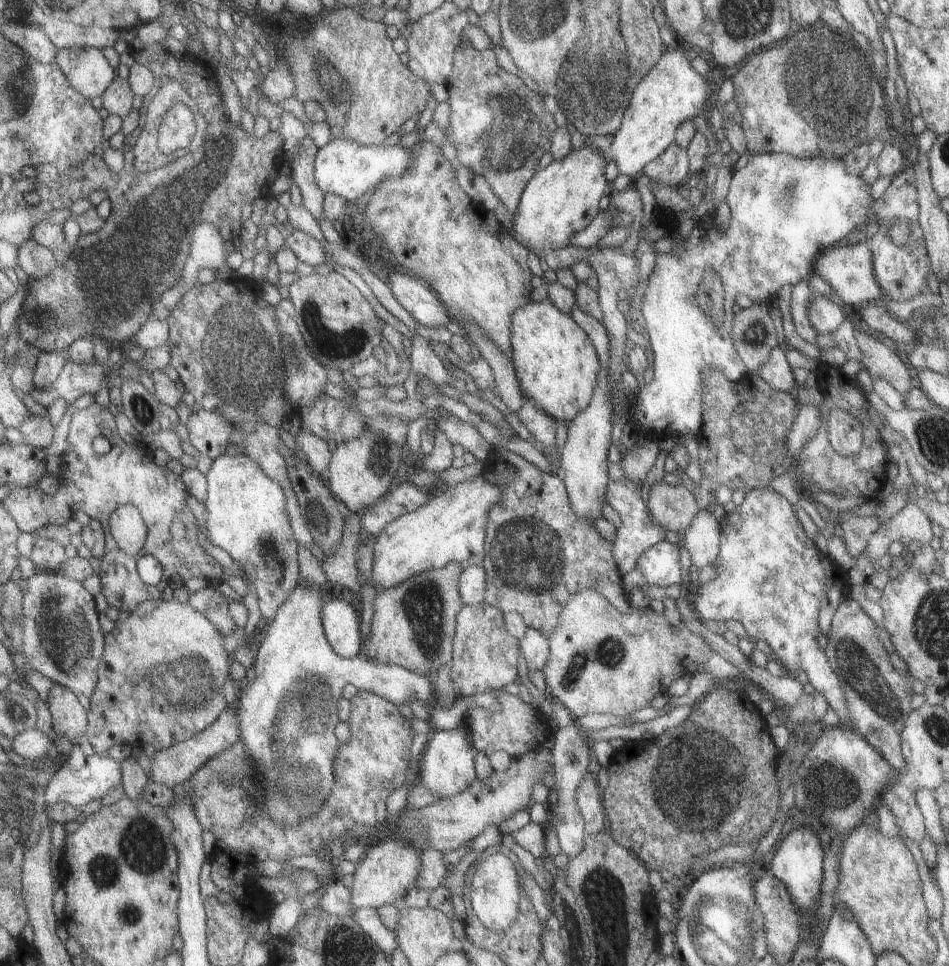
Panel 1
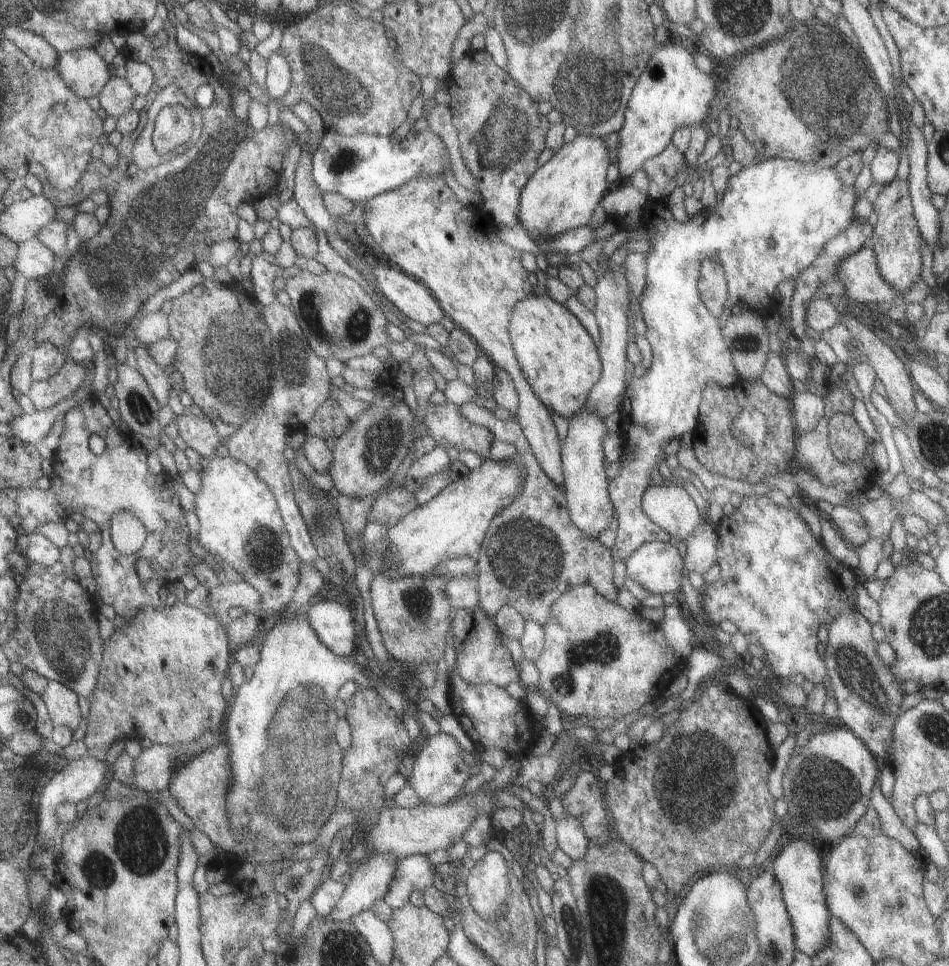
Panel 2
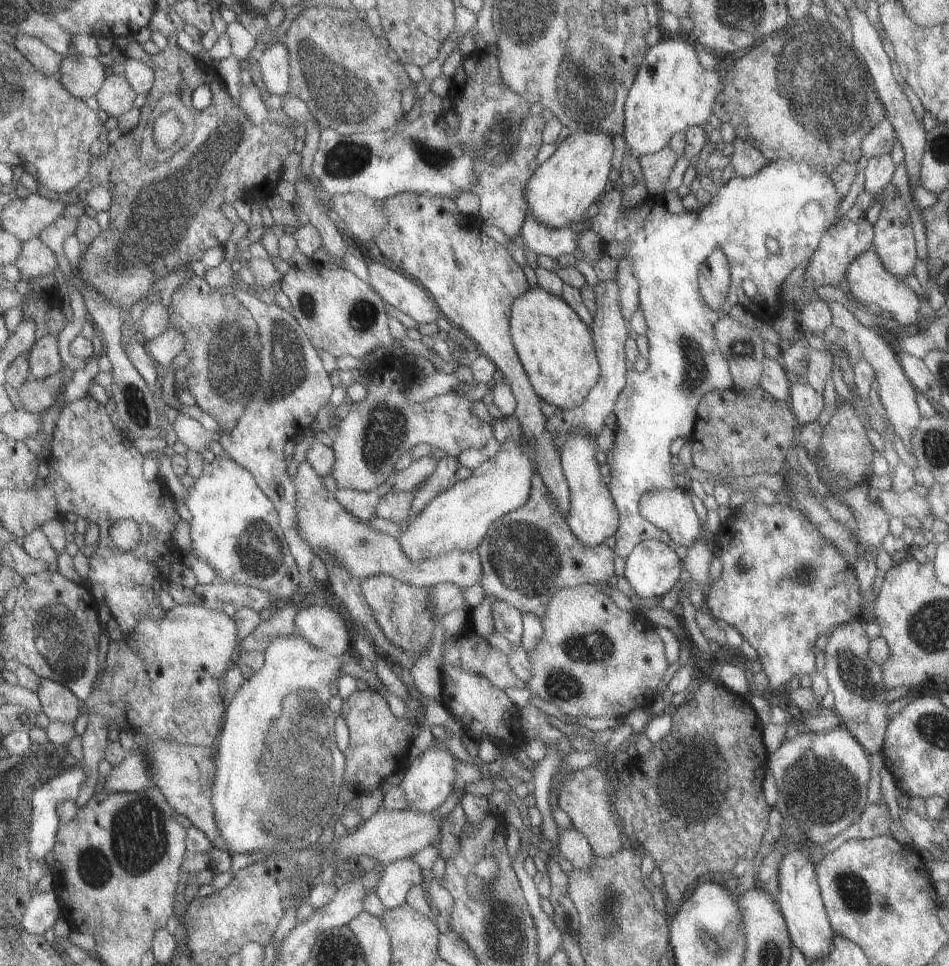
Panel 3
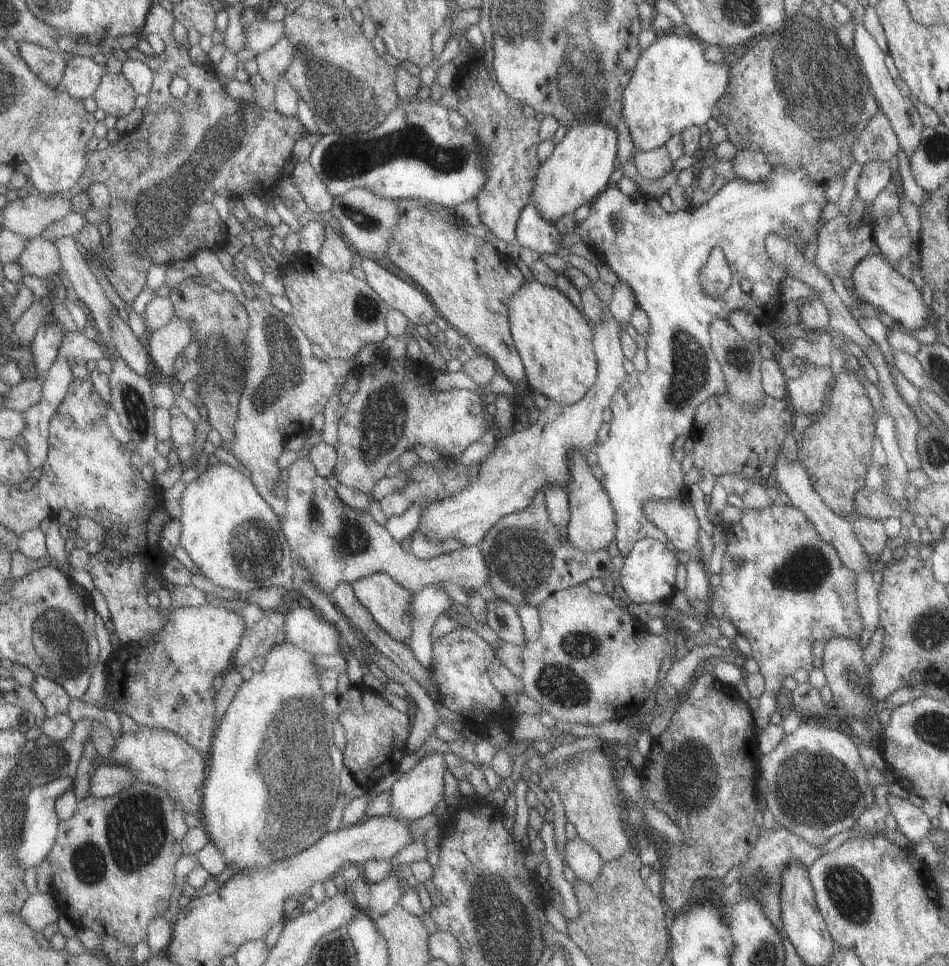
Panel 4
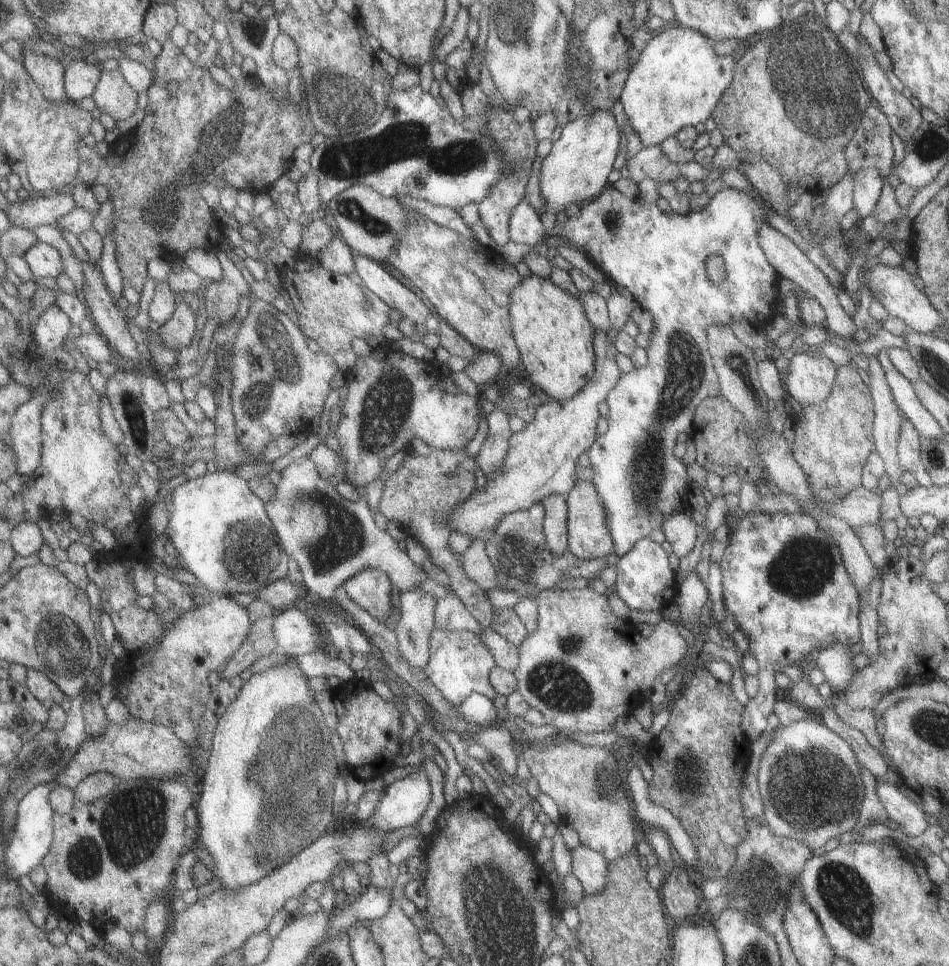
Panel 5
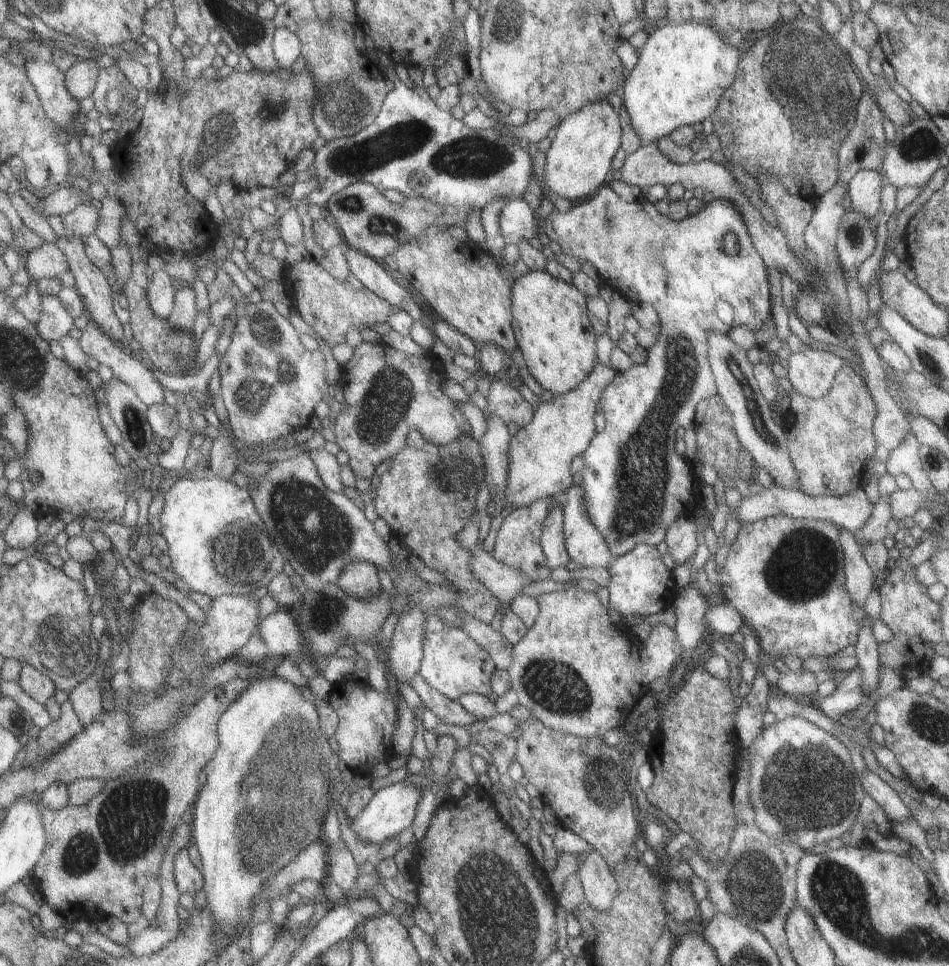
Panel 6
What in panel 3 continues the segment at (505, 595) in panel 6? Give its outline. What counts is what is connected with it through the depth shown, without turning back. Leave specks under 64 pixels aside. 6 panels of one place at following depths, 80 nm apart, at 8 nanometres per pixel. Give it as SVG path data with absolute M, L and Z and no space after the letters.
M309 460L299 463L292 479L297 497L297 530L321 561L333 556L339 566L345 566L361 580L384 573L417 588L429 588L438 583L459 584L465 588L479 584L482 580L483 566L475 550L455 550L440 558L415 562L405 554L397 537L374 530L369 522L361 522L357 516L353 516L339 502L335 492L325 488L322 479Z

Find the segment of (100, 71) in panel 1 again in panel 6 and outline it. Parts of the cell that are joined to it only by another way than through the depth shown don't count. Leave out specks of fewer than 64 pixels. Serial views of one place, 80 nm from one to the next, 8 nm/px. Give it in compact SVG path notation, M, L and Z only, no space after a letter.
M83 59L66 70L66 85L69 92L78 100L92 96L100 76L97 59Z

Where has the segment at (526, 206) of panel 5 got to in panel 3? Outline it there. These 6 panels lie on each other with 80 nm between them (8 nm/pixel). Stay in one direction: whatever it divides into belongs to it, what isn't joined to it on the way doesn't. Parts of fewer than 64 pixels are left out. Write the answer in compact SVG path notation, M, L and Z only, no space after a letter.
M526 214L520 227L517 240L523 248L529 248L536 255L545 255L557 259L563 254L577 254L577 232L571 228L549 228L539 222L531 214Z

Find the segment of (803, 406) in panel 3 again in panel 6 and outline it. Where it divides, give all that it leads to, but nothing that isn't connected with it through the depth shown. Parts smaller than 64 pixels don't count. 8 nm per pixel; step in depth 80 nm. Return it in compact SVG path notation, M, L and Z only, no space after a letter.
M809 346L800 353L790 353L786 360L791 392L810 399L823 396L832 385L835 373L847 364L831 353Z

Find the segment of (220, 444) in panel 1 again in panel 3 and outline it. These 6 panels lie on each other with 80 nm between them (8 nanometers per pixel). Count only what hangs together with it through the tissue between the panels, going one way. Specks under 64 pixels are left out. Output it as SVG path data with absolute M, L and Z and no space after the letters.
M184 411L173 422L172 426L177 439L181 441L189 450L205 452L216 438L214 432L201 426L201 422L191 418Z

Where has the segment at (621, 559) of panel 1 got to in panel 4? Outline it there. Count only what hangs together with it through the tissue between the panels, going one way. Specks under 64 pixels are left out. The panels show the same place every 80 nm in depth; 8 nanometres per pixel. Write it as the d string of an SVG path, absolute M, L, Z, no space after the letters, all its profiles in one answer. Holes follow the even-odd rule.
M777 165L776 167L772 167L770 173L767 175L767 178L762 181L757 182L749 182L740 179L739 177L735 177L731 180L728 180L725 185L719 188L716 191L711 192L711 197L705 204L700 205L699 207L692 206L690 209L677 210L675 213L667 213L663 210L663 208L659 205L659 203L652 198L648 197L640 197L640 198L630 198L625 196L616 186L609 185L605 187L605 190L602 190L594 200L589 204L590 211L589 215L585 220L579 223L575 223L574 231L576 234L579 234L583 239L585 236L591 240L591 244L593 244L593 252L595 256L599 260L602 260L613 270L618 279L625 281L629 288L632 288L637 308L643 310L645 312L646 317L648 318L648 331L645 334L646 338L646 348L644 354L646 356L646 366L643 371L633 370L630 373L626 373L623 382L617 387L617 390L613 393L611 400L609 401L609 410L611 410L611 420L609 423L609 432L605 441L600 443L595 443L591 450L595 452L595 456L597 456L597 466L601 468L601 472L603 472L603 477L600 480L601 486L603 490L606 492L607 498L609 499L610 505L615 513L615 530L614 530L614 538L615 538L615 546L617 550L619 550L619 554L624 557L633 546L634 542L637 542L639 539L649 537L652 539L657 539L661 544L665 544L668 541L668 538L661 532L655 525L647 522L642 513L642 504L645 501L651 499L659 499L659 500L667 500L673 497L679 497L684 494L686 488L681 481L681 477L683 476L683 472L681 471L680 464L673 459L673 455L671 452L672 442L678 436L689 436L693 419L694 419L694 410L697 405L700 405L706 398L710 396L723 394L726 392L725 390L725 379L719 366L717 360L712 355L709 337L708 337L708 326L715 319L727 319L729 312L733 310L737 310L737 308L741 308L741 310L746 310L747 312L753 312L755 314L755 310L763 310L763 314L769 314L769 312L777 312L777 308L779 308L779 282L785 278L788 274L786 273L785 267L781 263L773 262L764 251L763 239L769 233L775 233L779 236L782 236L784 239L791 240L791 243L796 247L799 253L803 254L803 250L807 244L809 244L810 240L815 238L815 235L818 233L818 226L821 226L823 221L819 219L819 215L821 214L821 210L823 210L823 206L829 203L825 198L826 195L826 186L824 183L815 182L803 169L786 169L784 166ZM713 247L719 247L724 254L725 260L727 261L729 270L732 274L732 281L730 285L727 287L727 290L723 292L723 294L719 295L719 298L713 299L709 298L709 295L706 295L700 284L697 282L698 274L701 266L707 260L709 253ZM741 280L748 280L751 284L750 292L742 292L739 287L739 282Z

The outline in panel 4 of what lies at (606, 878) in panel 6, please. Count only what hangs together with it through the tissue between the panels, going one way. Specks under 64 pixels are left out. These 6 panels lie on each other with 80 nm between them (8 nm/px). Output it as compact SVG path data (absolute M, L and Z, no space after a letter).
M577 836L566 840L562 855L564 864L571 869L575 878L588 883L597 876L601 863L603 863L597 851Z

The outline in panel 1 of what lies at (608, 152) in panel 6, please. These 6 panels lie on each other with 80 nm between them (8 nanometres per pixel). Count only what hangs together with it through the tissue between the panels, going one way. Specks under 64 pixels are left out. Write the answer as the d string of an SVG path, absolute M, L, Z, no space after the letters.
M583 142L581 148L571 148L571 152L538 169L520 195L511 224L512 238L535 253L540 252L541 255L537 256L567 247L569 238L584 230L597 217L598 202L608 192L605 164L600 150Z

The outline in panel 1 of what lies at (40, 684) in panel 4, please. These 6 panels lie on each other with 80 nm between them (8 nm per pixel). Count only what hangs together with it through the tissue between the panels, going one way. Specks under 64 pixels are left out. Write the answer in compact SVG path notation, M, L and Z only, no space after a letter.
M54 684L47 701L52 716L52 727L57 736L81 739L88 730L88 710L85 710L77 694L68 687Z

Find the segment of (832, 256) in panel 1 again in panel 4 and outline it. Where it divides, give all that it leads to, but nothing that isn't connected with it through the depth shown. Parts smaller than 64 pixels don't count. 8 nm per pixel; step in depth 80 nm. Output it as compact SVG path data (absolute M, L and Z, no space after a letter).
M881 254L865 255L850 272L853 297L866 304L871 304L881 313L889 315L898 326L905 329L924 328L932 324L932 311L925 307L921 295L913 283L902 278Z

